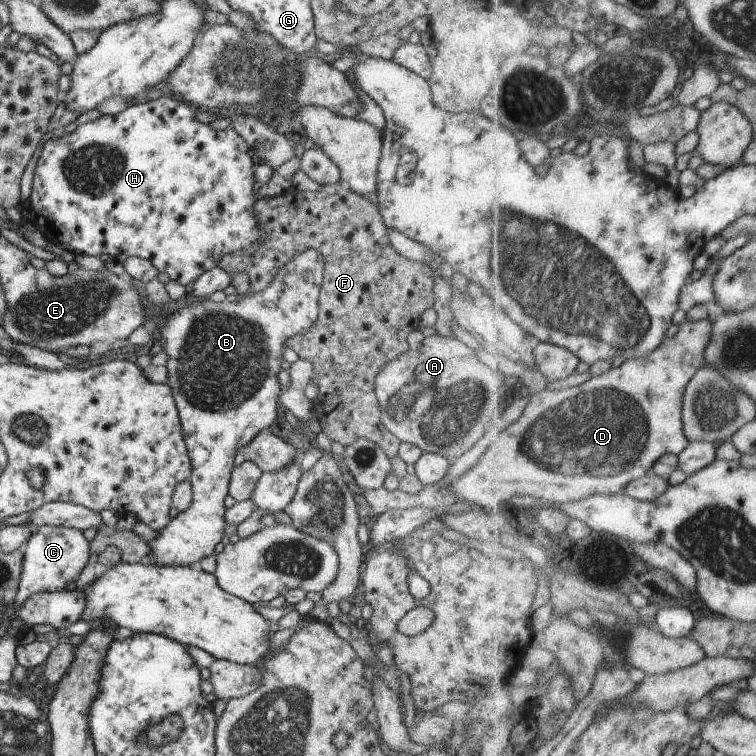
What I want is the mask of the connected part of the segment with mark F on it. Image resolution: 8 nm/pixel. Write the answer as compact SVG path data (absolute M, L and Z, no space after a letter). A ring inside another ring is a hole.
M338 181L323 185L319 192L300 192L299 198L297 192L285 196L257 197L252 214L262 233L262 241L251 244L250 253L242 249L224 255L217 267L231 276L236 272L245 272L249 279L249 291L255 293L268 286L276 271L284 264L283 240L291 240L291 255L297 255L308 247L322 255L324 272L316 322L307 330L289 338L285 345L295 352L298 359L310 361L313 366L311 379L317 389L313 414L319 421L321 431L327 434L331 442L347 446L356 439L368 439L379 446L387 459L397 456L401 440L391 435L379 420L380 409L374 395L374 379L383 366L408 350L407 335L417 329L421 317L433 311L433 270L425 263L409 261L397 255L388 244L387 228L382 224L378 208L369 200L350 192ZM297 236L303 238L303 246L299 246Z

